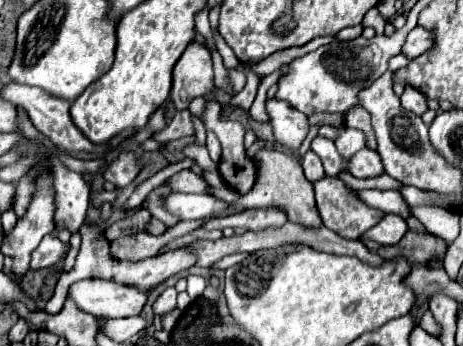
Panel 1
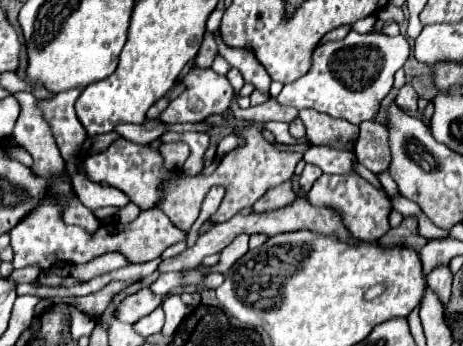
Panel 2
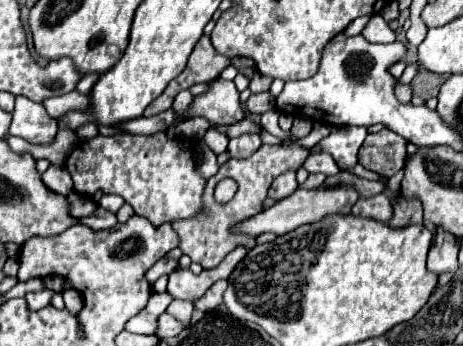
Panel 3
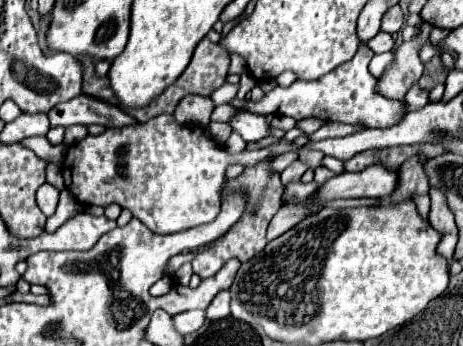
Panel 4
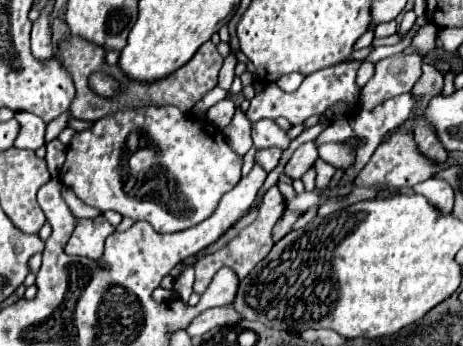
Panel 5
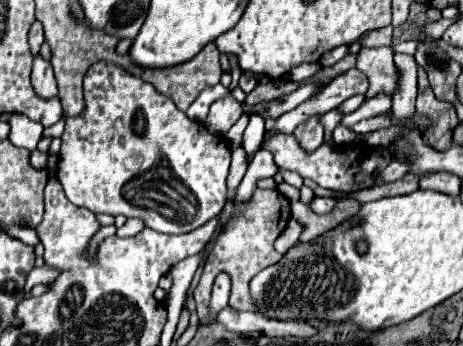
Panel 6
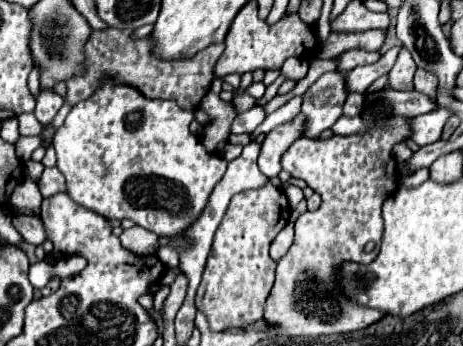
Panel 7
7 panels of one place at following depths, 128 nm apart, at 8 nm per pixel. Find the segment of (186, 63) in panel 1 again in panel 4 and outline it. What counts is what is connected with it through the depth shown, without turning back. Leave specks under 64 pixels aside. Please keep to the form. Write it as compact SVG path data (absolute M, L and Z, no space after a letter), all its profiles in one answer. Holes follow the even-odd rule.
M76 96L66 104L58 104L56 108L52 108L52 112L48 112L50 118L50 128L56 126L74 126L74 124L102 124L108 128L122 128L128 124L136 124L136 120L128 114L124 114L120 108L114 108L108 102L90 98L90 96ZM240 112L236 118L230 122L232 130L236 130L246 142L258 142L266 136L270 136L270 122L264 116Z

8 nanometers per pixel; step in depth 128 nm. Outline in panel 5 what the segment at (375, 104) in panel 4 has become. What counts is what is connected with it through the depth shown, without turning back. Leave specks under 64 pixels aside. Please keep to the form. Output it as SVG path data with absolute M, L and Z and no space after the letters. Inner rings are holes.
M348 62L348 64L338 64L332 68L322 68L320 72L306 76L304 82L300 84L300 88L292 94L286 94L276 84L270 84L250 100L246 118L250 122L256 122L262 118L276 120L276 118L284 117L294 126L294 124L302 124L306 118L310 118L314 114L322 114L328 106L332 106L338 100L346 100L350 106L356 106L358 98L360 98L360 88L354 82L358 66L360 66L360 62Z

